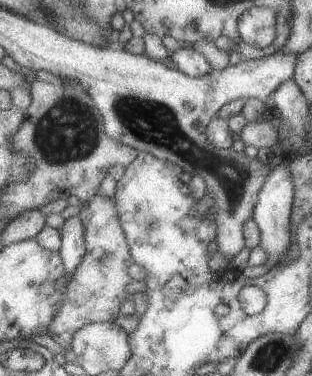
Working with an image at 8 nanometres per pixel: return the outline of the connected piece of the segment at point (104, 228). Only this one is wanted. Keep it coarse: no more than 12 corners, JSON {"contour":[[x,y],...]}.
{"contour":[[115,196],[82,203],[88,253],[48,328],[75,333],[112,323],[131,298],[135,261]]}

